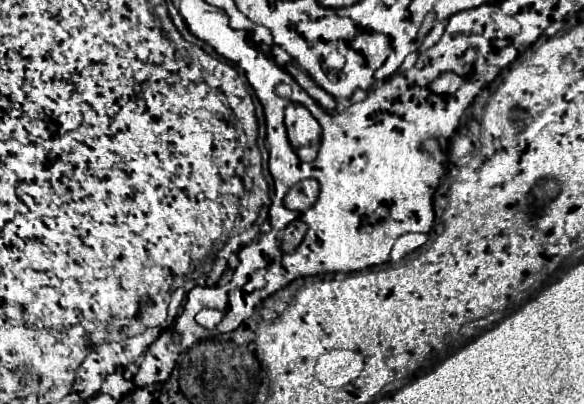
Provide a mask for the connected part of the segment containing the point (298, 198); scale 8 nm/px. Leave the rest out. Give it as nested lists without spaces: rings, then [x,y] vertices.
[[[298,186],[298,188],[292,188],[292,190],[286,192],[284,206],[288,210],[304,210],[314,202],[314,198],[316,198],[316,190],[312,190],[312,188],[304,190],[304,188]]]

